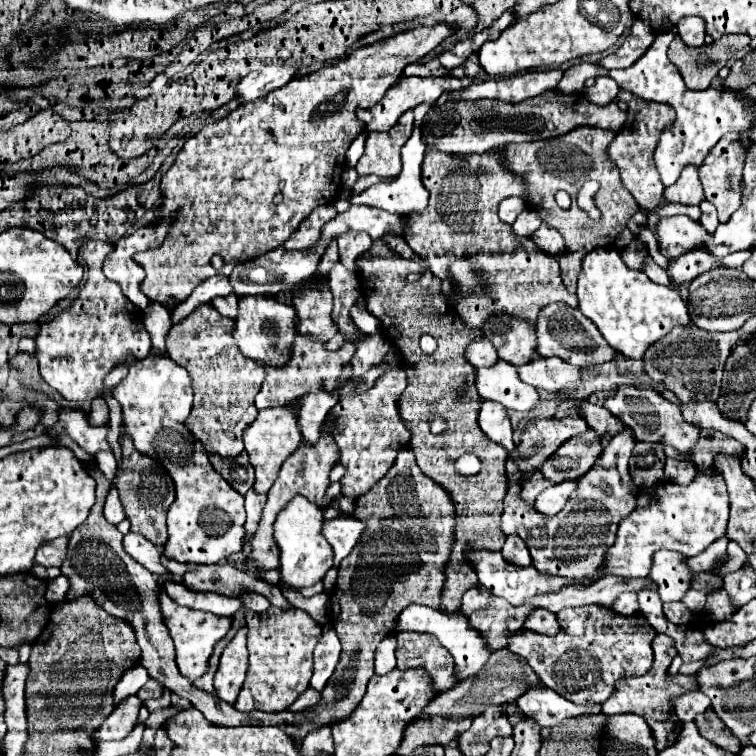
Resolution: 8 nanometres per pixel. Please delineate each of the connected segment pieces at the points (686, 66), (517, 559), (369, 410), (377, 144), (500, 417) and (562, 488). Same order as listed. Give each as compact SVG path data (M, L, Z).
M674 36L668 48L668 58L680 68L688 88L706 90L718 76L720 68L726 66L732 52L744 46L742 40L742 36L724 36L710 46L704 44L700 48L688 48L678 36Z
M508 536L506 544L504 544L504 548L500 552L502 552L504 560L508 560L510 564L520 564L520 566L532 564L528 548L526 548L526 544L518 536Z
M400 366L388 370L374 388L362 394L354 394L354 382L348 380L346 386L340 390L340 404L332 408L330 414L336 416L332 436L340 448L340 464L348 468L342 482L342 494L350 498L358 498L368 488L372 488L392 466L396 454L410 444L410 432L398 418L396 398L406 388L406 374Z
M412 110L404 112L390 132L372 132L366 140L364 156L356 164L358 174L376 174L380 178L394 178L400 174L400 148L410 138L414 126Z
M482 402L480 406L480 416L478 416L482 432L504 446L508 452L512 450L512 426L510 426L510 416L508 410L498 404L498 402Z
M560 482L556 486L550 486L546 488L544 492L540 492L534 500L534 508L540 512L540 514L546 514L546 516L552 516L552 514L558 514L568 496L576 490L576 482Z

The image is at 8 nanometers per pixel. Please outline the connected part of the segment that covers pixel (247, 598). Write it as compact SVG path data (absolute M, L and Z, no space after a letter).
M242 590L240 592L240 598L244 602L244 606L252 612L264 612L268 608L268 598L264 598L262 594L256 594L256 592L250 592L250 590Z

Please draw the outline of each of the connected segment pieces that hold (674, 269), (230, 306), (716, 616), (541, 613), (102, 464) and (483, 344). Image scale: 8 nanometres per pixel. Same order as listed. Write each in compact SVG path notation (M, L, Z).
M690 250L688 254L682 254L680 258L670 262L668 274L674 278L674 282L684 284L684 282L692 282L698 274L704 274L716 268L716 264L718 260L712 258L712 254L702 250Z
M230 294L230 296L226 296L226 298L216 298L216 300L214 300L214 306L216 306L224 316L236 318L236 314L238 314L238 298L236 298L236 294Z
M723 588L708 595L705 609L710 617L716 621L724 621L733 615L732 601Z
M536 610L536 614L532 614L532 618L528 618L528 622L524 622L524 628L538 632L538 634L554 636L554 634L558 634L560 624L556 622L556 616L552 616L550 610Z
M99 451L94 456L96 458L98 468L102 470L108 480L113 481L117 472L116 459L113 452Z
M486 338L468 346L468 362L472 362L472 366L476 366L476 368L494 366L496 358L498 358L498 354L496 354L496 350L492 350L492 344Z

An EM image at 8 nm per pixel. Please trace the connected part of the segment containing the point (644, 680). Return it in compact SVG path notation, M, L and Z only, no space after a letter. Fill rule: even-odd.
M656 634L652 648L654 648L652 668L646 674L636 676L636 678L620 678L620 682L616 682L614 694L602 704L602 712L609 716L629 712L642 716L652 730L652 736L656 740L656 750L662 752L664 748L668 748L676 742L676 738L682 730L682 722L674 714L676 698L690 692L690 690L698 690L698 682L696 682L694 674L690 674L690 676L676 674L674 678L668 678L668 668L676 656L676 648L674 648L672 638L668 638L666 634Z

